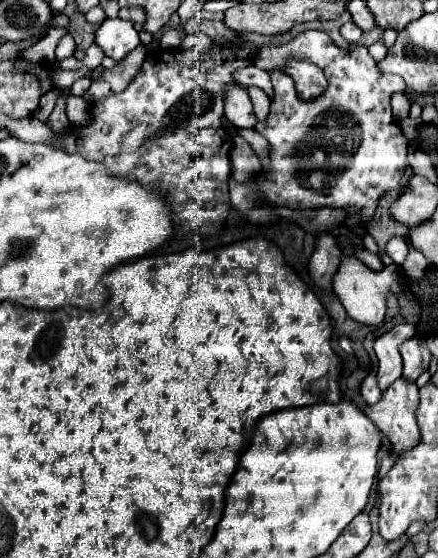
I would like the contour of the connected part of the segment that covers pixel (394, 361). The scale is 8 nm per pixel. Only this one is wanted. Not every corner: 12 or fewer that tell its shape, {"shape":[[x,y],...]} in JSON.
{"shape":[[402,323],[374,341],[378,387],[402,375],[398,343],[416,333]]}

